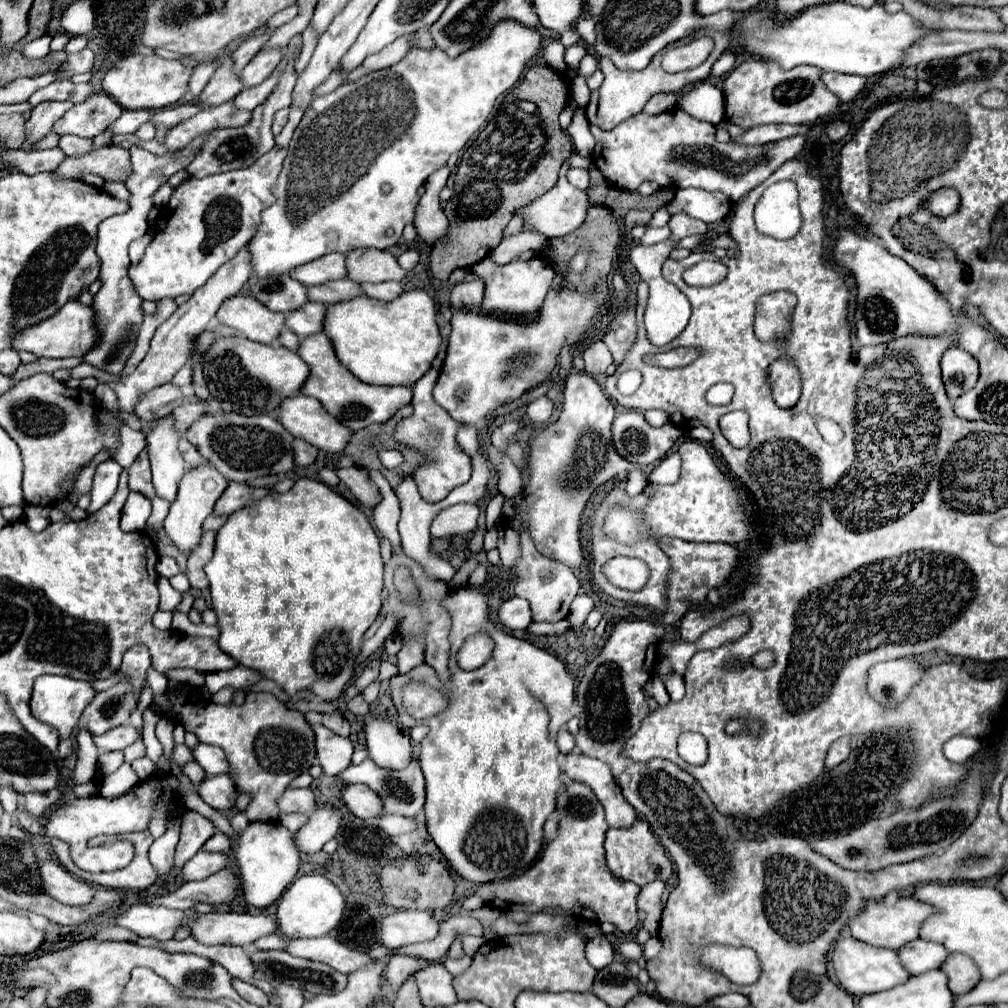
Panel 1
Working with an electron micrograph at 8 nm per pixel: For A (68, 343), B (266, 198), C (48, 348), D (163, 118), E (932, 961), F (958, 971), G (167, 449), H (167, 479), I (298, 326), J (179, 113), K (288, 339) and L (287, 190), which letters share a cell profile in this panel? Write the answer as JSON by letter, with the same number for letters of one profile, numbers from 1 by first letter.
{"A":1,"B":2,"C":1,"D":3,"E":4,"F":5,"G":6,"H":6,"I":7,"J":3,"K":8,"L":9}

